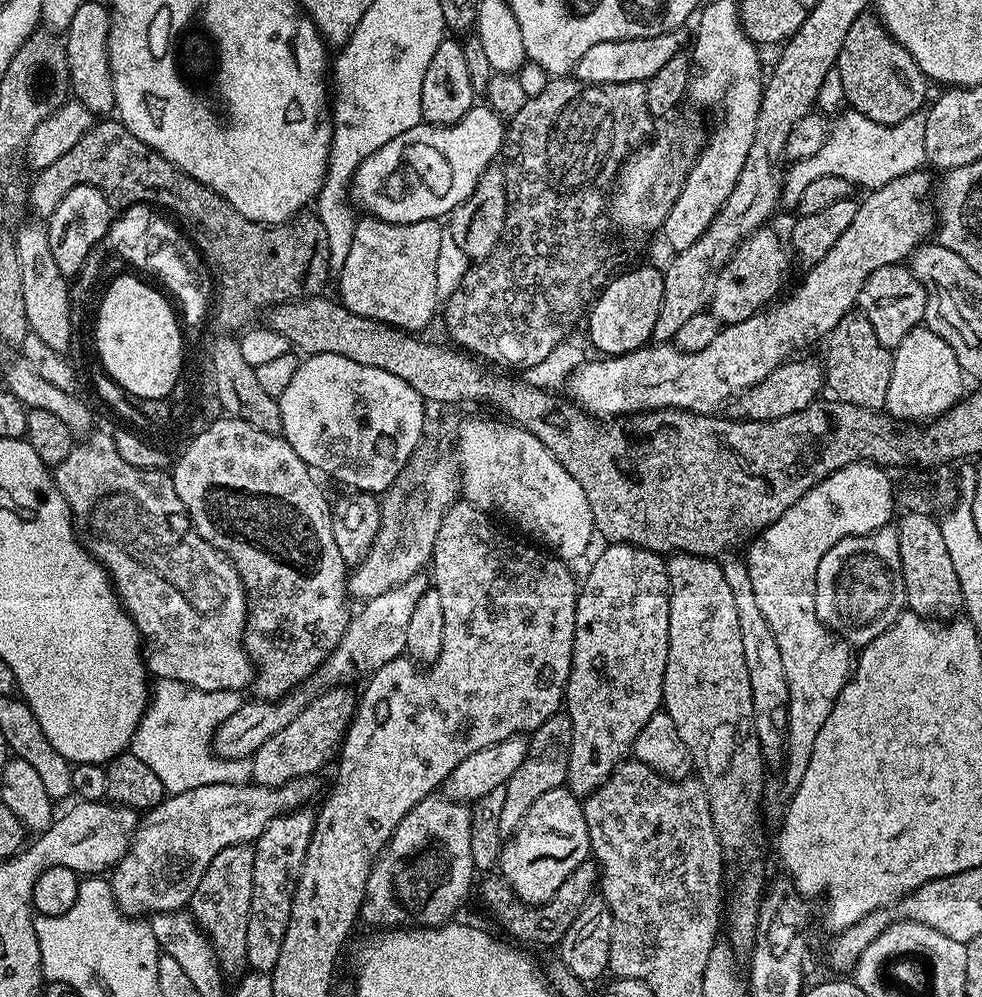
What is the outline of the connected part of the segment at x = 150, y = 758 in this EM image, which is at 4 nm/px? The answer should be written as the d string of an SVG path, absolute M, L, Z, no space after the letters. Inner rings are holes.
M158 678L147 710L132 736L130 750L161 779L165 791L184 791L198 784L246 784L252 780L249 759L226 760L212 750L212 740L223 722L244 703L240 692L202 691L174 679Z

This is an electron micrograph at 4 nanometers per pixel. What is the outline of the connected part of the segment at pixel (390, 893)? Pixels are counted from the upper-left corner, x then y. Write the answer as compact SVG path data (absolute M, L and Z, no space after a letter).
M443 794L426 797L418 806L414 806L398 822L384 851L375 857L368 872L368 881L364 891L364 901L360 907L359 919L364 920L376 930L389 928L438 928L453 919L452 916L464 904L468 891L473 891L472 874L477 871L470 852L470 830L472 809L467 803L450 800Z

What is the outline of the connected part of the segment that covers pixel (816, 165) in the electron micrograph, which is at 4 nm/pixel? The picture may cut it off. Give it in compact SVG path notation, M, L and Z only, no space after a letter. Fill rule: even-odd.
M844 110L835 117L829 127L828 137L818 150L818 154L810 154L810 158L797 160L787 169L784 176L783 207L799 209L802 193L806 186L818 178L846 178L853 186L864 187L864 190L875 190L902 178L911 172L919 172L926 164L926 118L927 111L921 110L910 114L897 124L879 124L870 122L862 114Z

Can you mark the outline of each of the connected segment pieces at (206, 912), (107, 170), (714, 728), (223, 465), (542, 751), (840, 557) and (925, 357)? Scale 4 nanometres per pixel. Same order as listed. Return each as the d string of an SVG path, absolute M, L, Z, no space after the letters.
M235 844L226 846L206 866L206 874L202 874L202 882L194 890L190 901L192 917L204 931L216 957L220 959L220 967L229 977L239 978L245 975L248 968L246 958L246 922L250 922L250 894L254 882L254 847L252 844Z
M104 118L93 123L91 130L84 134L68 153L62 154L58 162L50 162L50 166L39 169L35 176L36 181L33 182L32 189L29 192L27 189L26 200L32 203L33 210L41 216L40 218L52 216L58 202L62 202L62 198L66 198L66 194L70 194L74 186L83 184L100 188L116 210L123 210L132 204L161 204L165 209L160 208L165 213L173 212L177 222L184 227L183 235L203 257L212 280L219 285L214 296L214 314L216 310L216 324L224 328L220 330L225 333L236 334L247 329L255 321L252 319L259 308L268 310L277 304L319 296L325 291L324 283L327 282L328 276L330 277L330 245L326 243L326 226L322 226L315 214L300 214L286 224L275 226L249 220L238 214L238 210L234 210L234 206L230 206L230 202L226 202L215 190L202 186L202 182L190 178L183 170L166 162L166 158L162 158L162 154L146 146L146 142L134 138L134 134L130 134L130 130L126 130L126 126L121 124L119 119Z
M678 552L669 555L666 563L670 630L662 708L670 714L678 730L678 738L682 738L692 756L695 775L710 802L710 818L714 818L714 830L721 847L725 853L744 856L751 850L752 835L760 824L766 761L754 730L754 698L750 698L750 674L746 674L742 634L738 634L738 609L734 606L734 594L726 582L723 567L715 559Z
M223 418L216 428L206 432L204 436L196 440L188 455L180 462L180 467L173 467L170 475L174 482L174 490L178 490L178 498L182 498L182 506L188 511L191 527L203 540L210 542L221 552L229 562L236 568L240 575L240 583L243 584L248 600L248 623L246 625L246 647L248 658L254 669L252 683L250 685L251 695L257 700L282 700L285 696L295 693L299 684L307 685L312 675L321 668L330 658L330 654L342 642L342 634L348 628L350 611L348 603L348 577L350 575L349 565L345 564L342 554L338 554L338 545L334 542L334 526L332 525L332 504L324 497L320 484L315 480L317 477L308 465L304 464L302 458L289 446L283 435L275 432L263 432L250 422L242 422L235 418Z
M564 710L555 712L553 716L546 718L542 726L538 726L530 733L528 753L522 766L518 766L518 770L514 770L514 774L510 774L510 778L504 784L506 799L499 819L501 834L504 838L518 830L522 818L526 818L526 810L530 810L530 806L534 806L534 802L538 802L538 798L542 798L546 790L565 787L568 779L571 745L572 723L567 711Z
M885 526L868 536L851 536L845 540L840 540L822 556L822 562L818 562L816 589L814 590L814 606L818 610L818 618L831 632L835 632L849 646L863 646L874 642L874 638L878 638L880 634L886 634L886 630L890 630L890 626L894 626L894 622L898 622L898 618L906 611L906 605L906 583L903 581L902 558L899 557L899 534L895 527Z
M921 324L910 330L893 351L890 387L885 411L901 422L928 422L943 416L966 394L966 377L957 355L943 338Z

